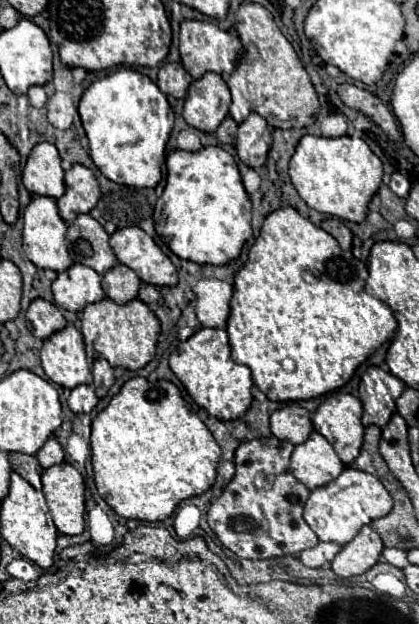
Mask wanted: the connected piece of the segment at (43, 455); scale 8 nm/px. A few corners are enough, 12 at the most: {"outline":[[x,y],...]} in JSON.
{"outline":[[56,437],[44,443],[36,459],[44,469],[64,461]]}

